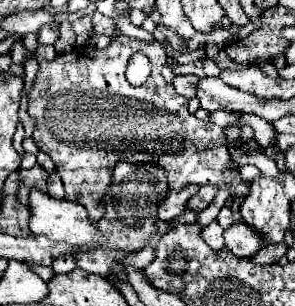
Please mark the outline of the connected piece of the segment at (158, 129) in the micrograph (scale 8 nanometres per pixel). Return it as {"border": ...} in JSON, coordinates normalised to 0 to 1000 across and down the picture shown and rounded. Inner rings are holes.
{"border":[[[420,114],[386,121],[366,160],[285,147],[237,173],[190,180],[183,199],[136,199],[136,225],[95,304],[95,376],[122,395],[108,454],[129,474],[129,487],[163,500],[190,533],[190,559],[224,618],[224,650],[285,670],[305,703],[305,722],[319,729],[332,729],[353,703],[353,644],[366,631],[366,611],[380,605],[380,559],[400,526],[495,533],[556,552],[563,598],[583,624],[610,624],[631,605],[773,605],[780,650],[827,650],[847,631],[841,592],[820,585],[807,539],[793,539],[786,526],[759,422],[725,408],[712,389],[664,389],[637,363],[637,324],[603,310],[590,284],[556,265],[542,239],[556,212],[563,167],[536,134],[488,141]],[[461,167],[481,167],[515,206],[515,245],[481,284],[447,284],[420,252],[427,212]],[[766,552],[786,552],[793,572],[766,578]]]}

